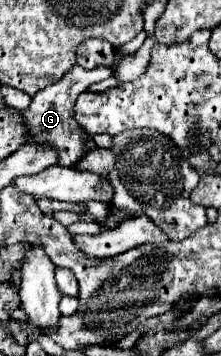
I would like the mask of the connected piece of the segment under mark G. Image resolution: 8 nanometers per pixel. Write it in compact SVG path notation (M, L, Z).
M74 65L74 69L70 69L60 81L48 85L46 89L38 91L32 97L32 103L28 109L18 111L22 117L22 123L26 125L26 139L28 143L36 143L36 145L48 145L56 151L58 155L58 165L60 167L74 167L82 155L84 155L84 143L88 139L92 139L92 135L84 129L80 129L78 121L74 119L74 101L76 97L86 91L90 85L106 79L112 75L110 67L96 67L96 69L84 69L80 65Z

